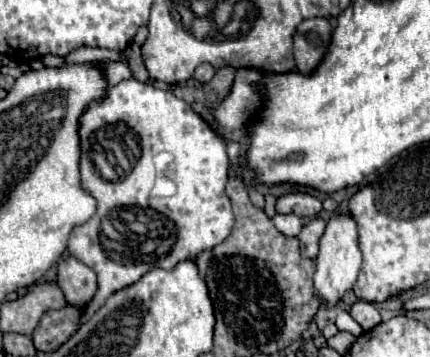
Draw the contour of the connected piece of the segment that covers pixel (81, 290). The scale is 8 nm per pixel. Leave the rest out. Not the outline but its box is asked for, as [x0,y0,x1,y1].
[56,255,96,309]

